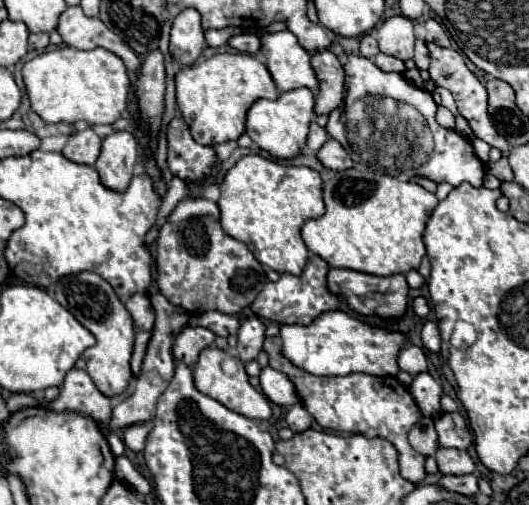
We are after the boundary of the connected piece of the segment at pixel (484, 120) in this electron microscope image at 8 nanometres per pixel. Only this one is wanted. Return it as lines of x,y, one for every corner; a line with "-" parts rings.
427,42
427,48
429,48
429,54
431,54
431,68
429,68
429,74
431,74
431,78
435,80
435,84
445,86
445,88
453,94
453,98
455,98
455,102
457,102
457,110
459,110
459,114
469,122
473,134
475,134
477,138
485,140
489,146
495,146
495,148
501,150
501,158
499,158
497,162
489,162
489,164
487,164
487,172
493,174
493,176
497,176
499,180
513,180
513,170
511,170
509,160
507,160
511,146
509,146
509,142
507,142
501,134
497,134
497,130
495,130
493,124
491,124
491,118
489,118
489,112
487,112
487,90
485,90
485,86
483,86
483,84
479,82
479,78
467,68
463,56
461,56
457,50
453,50
453,48
441,48
441,46
437,46
435,42

